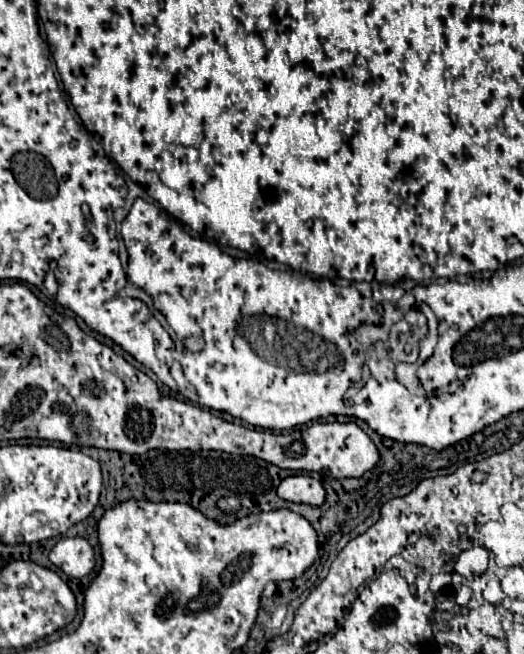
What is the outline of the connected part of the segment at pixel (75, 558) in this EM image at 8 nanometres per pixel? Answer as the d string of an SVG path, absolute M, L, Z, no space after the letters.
M63 537L49 553L49 559L69 577L85 577L91 573L95 565L93 549L81 537L75 537L75 539Z

